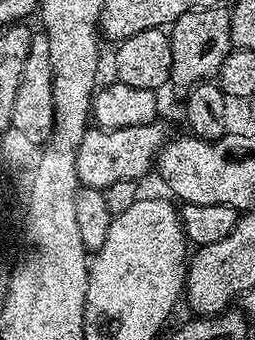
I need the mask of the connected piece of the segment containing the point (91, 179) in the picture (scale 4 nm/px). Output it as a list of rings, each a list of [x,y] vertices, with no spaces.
[[[161,121],[149,122],[146,126],[132,128],[116,128],[103,130],[90,128],[82,137],[76,152],[76,172],[82,186],[90,186],[94,190],[105,190],[108,184],[116,184],[116,180],[142,180],[146,173],[151,173],[156,162],[156,155],[168,141],[168,133],[161,126]]]

